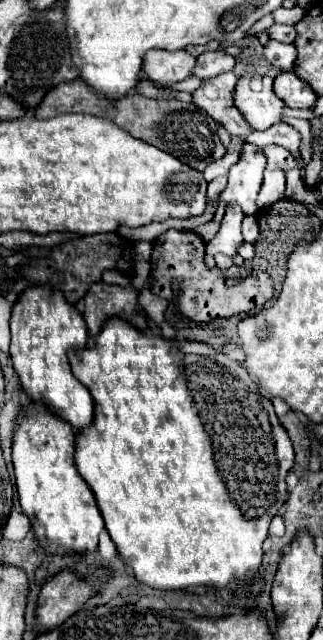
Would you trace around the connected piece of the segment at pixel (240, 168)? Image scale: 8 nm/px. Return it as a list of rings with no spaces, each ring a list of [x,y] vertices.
[[[244,143],[238,163],[228,171],[228,185],[222,191],[226,205],[236,203],[244,209],[246,215],[256,215],[258,205],[256,197],[262,187],[262,173],[266,169],[264,151],[252,143]]]

